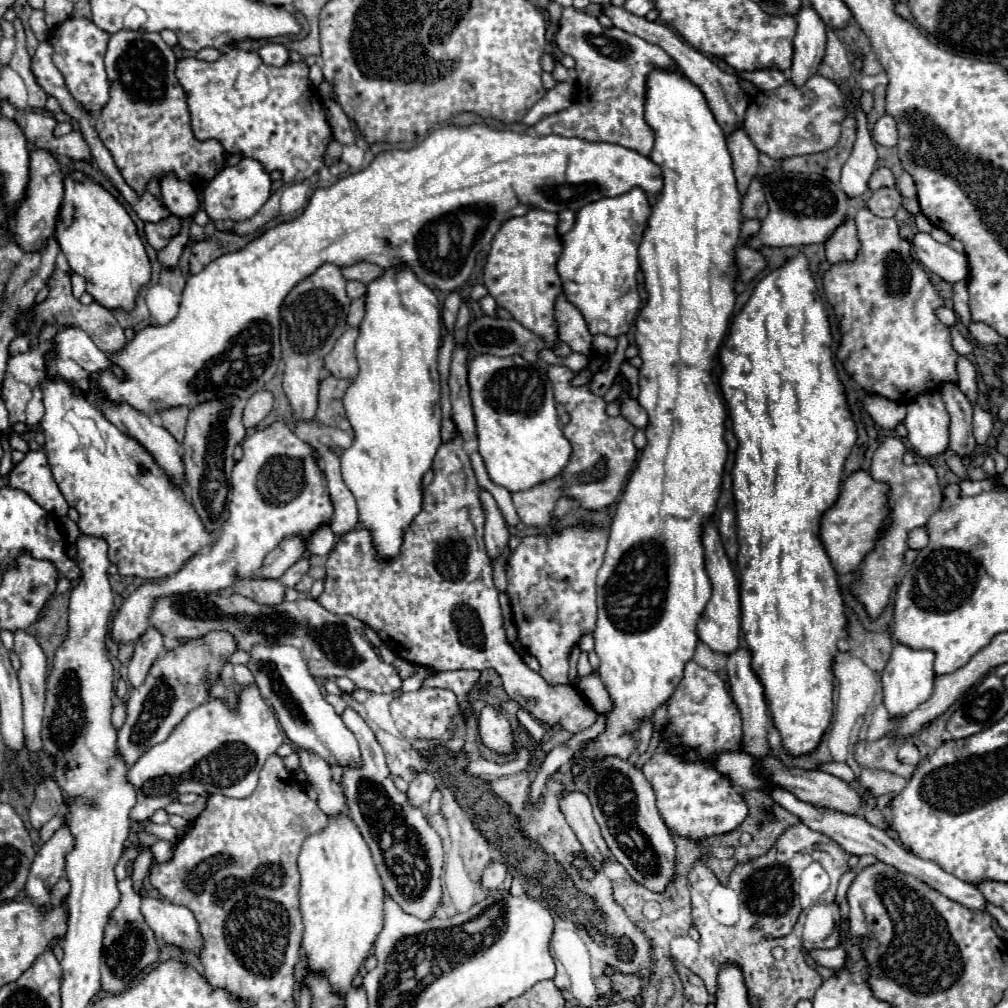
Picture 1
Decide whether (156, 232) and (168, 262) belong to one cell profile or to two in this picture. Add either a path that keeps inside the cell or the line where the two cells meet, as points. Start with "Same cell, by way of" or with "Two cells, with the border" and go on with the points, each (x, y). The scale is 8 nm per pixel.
Two cells, with the border (158, 251), (166, 247), (166, 245), (180, 232), (181, 218)

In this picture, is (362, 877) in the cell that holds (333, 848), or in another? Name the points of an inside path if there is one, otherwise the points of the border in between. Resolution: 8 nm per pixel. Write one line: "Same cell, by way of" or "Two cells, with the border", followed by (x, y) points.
Same cell, by way of (343, 867)

